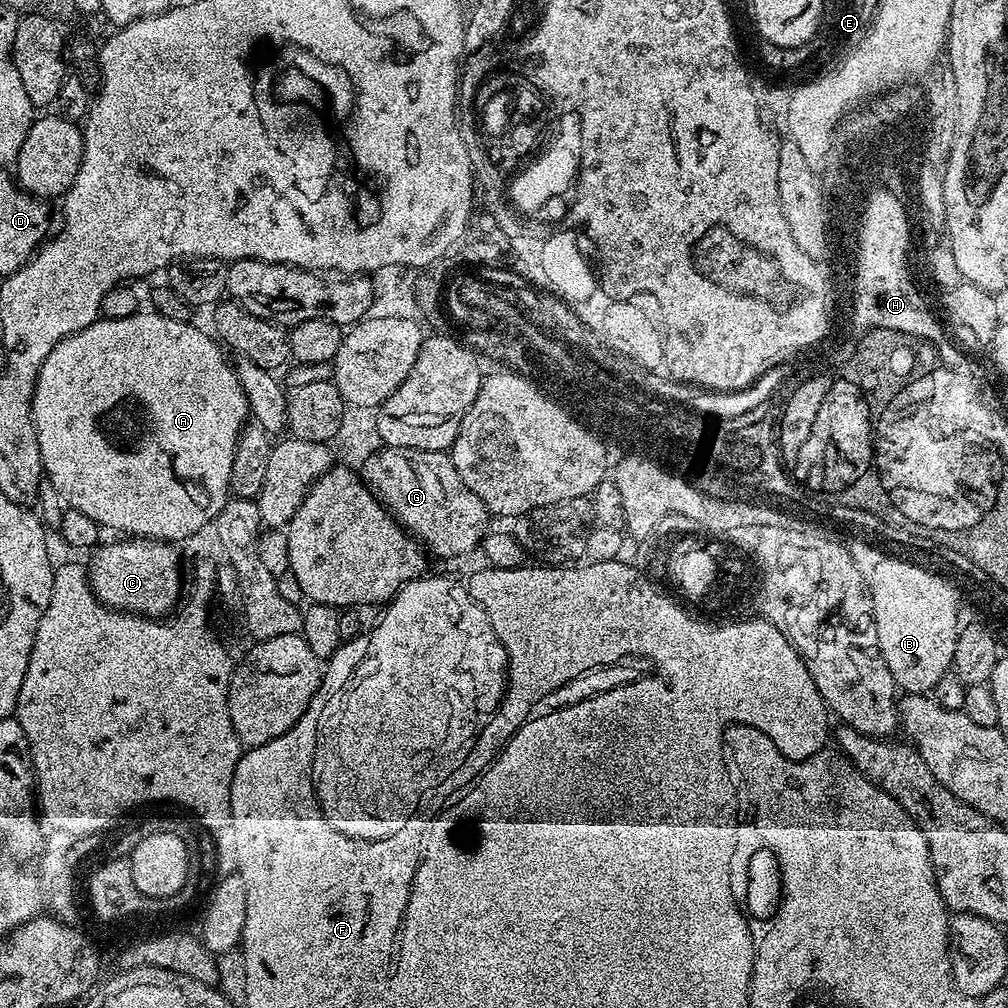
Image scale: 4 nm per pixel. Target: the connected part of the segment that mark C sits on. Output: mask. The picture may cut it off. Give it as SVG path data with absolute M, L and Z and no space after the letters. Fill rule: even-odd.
M116 538L113 544L101 543L91 553L91 556L93 555L92 565L89 563L86 568L88 584L92 587L94 595L107 608L114 608L118 612L131 612L134 616L167 617L182 600L180 556L176 553L176 548L175 543L167 540L145 540L143 538Z

